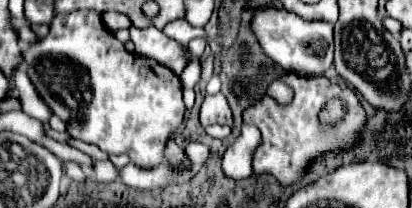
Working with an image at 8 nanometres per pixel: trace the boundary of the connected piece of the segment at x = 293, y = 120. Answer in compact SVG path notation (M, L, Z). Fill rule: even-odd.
M284 73L280 79L294 89L292 101L288 105L280 105L272 97L264 95L256 105L244 111L244 123L256 125L262 131L262 145L254 153L254 171L270 173L278 179L282 187L290 187L306 175L306 171L318 157L328 153L344 153L344 151L352 151L360 147L364 141L362 135L364 135L368 119L366 119L366 111L362 103L358 101L354 89L350 87L340 87L322 75L300 77L294 73ZM332 97L344 99L348 105L348 115L340 123L340 129L336 131L336 141L334 141L334 135L322 137L326 133L318 125L318 113L324 107L324 103Z

